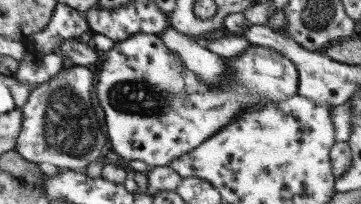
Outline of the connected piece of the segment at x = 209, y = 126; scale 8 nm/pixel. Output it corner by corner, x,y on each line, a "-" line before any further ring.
133,34
114,41
113,45
108,52
104,52
105,59
96,68
94,89
106,125
107,153
119,161
136,159
150,167
167,166
170,161
195,149
226,123
231,123
238,113
245,112
248,105
258,99
283,101
296,93
298,86
295,66
287,57
268,47
249,44
239,55
226,58
226,86
211,91
198,82
192,71
184,68
178,56
174,56
156,34

